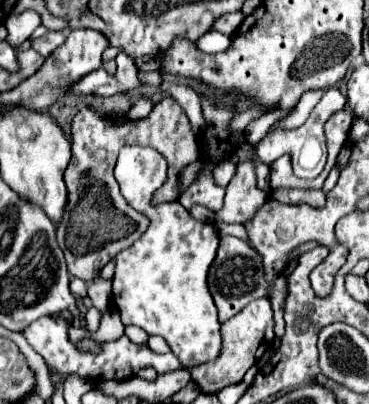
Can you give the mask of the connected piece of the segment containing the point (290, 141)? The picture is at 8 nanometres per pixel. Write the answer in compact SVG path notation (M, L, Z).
M328 88L322 96L322 100L318 102L318 106L312 110L310 118L296 130L274 130L274 132L268 132L266 138L256 146L256 156L266 166L270 166L276 158L280 158L282 154L290 154L292 156L292 166L294 166L294 172L298 178L304 178L304 180L312 180L316 178L322 170L324 170L324 164L326 164L326 140L324 140L324 122L338 110L344 110L346 106L346 98L340 94L338 88Z

